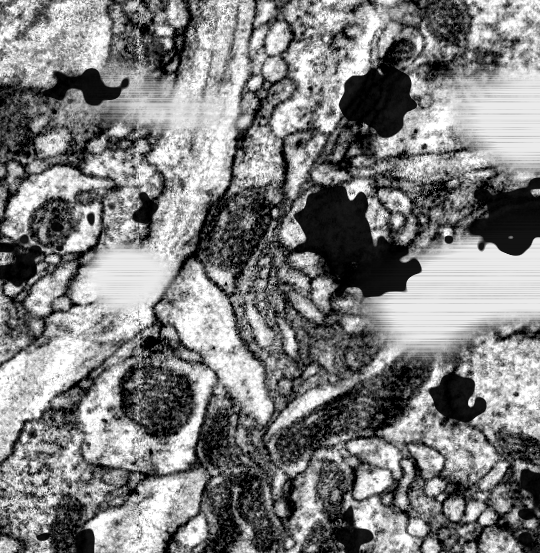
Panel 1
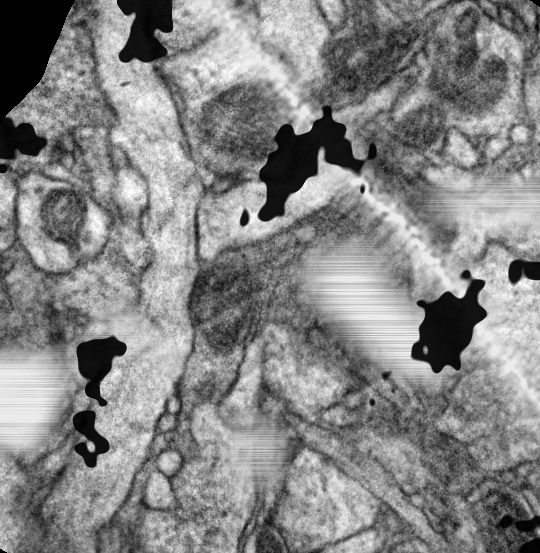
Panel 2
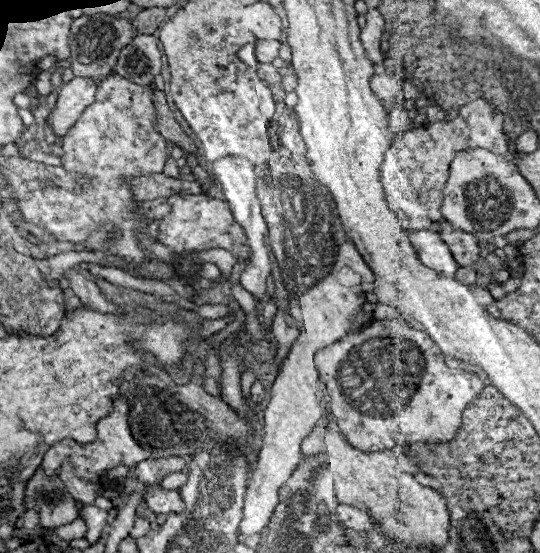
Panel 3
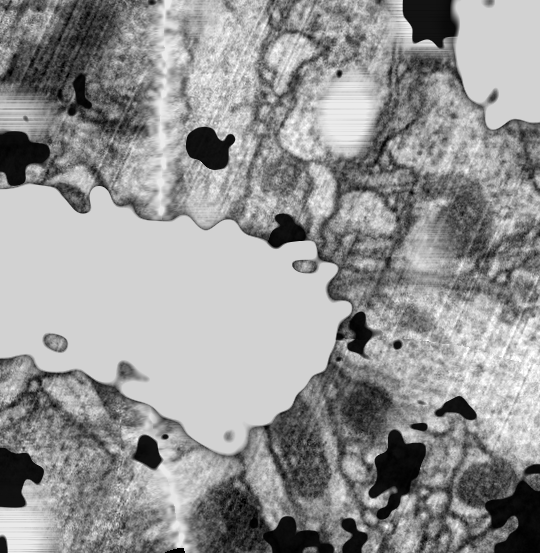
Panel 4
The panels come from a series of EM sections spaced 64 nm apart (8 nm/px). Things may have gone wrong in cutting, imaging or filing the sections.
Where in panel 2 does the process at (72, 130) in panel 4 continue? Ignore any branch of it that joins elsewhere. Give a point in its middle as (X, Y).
(105, 283)

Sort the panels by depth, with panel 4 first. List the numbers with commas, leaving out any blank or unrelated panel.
4, 3, 2, 1

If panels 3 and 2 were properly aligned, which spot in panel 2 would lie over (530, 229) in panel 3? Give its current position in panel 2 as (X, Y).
(39, 170)

